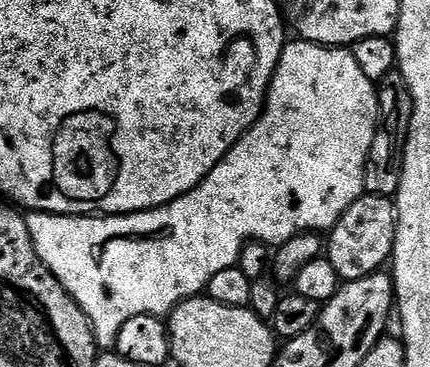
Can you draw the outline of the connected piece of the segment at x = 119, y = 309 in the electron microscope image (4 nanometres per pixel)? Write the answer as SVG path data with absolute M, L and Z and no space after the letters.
M292 39L285 44L278 67L272 76L272 86L268 89L268 99L264 103L264 112L261 113L260 118L247 129L242 135L242 139L238 139L238 143L234 143L234 147L226 154L221 161L214 167L214 171L210 171L210 175L206 175L206 179L202 179L202 183L198 183L198 187L194 187L186 195L182 195L178 199L174 199L169 205L159 205L156 209L145 209L143 213L126 213L123 215L81 215L78 217L64 217L60 213L38 213L35 211L27 214L28 226L30 227L30 235L34 247L38 251L38 255L42 259L42 263L46 263L46 267L58 279L58 283L62 283L62 287L66 287L66 291L78 303L78 307L82 307L82 311L86 315L86 319L91 323L94 331L94 339L97 346L104 351L112 351L116 348L116 340L118 339L118 331L122 331L122 326L134 319L134 315L150 315L151 317L159 317L161 319L167 318L173 309L179 307L183 301L191 297L199 297L205 292L210 283L210 279L214 279L214 275L218 275L218 271L226 271L233 268L240 260L240 252L244 250L244 246L250 241L261 241L263 245L275 247L282 244L286 239L290 239L295 233L319 233L323 234L325 231L331 231L340 220L342 215L351 207L352 204L365 196L364 191L364 169L368 165L368 156L370 155L370 147L374 143L374 135L376 129L380 126L380 94L378 92L377 82L366 79L366 75L362 71L362 67L358 67L358 59L354 59L351 51L344 47L329 47L326 45L315 45L312 41L301 41L299 39Z

